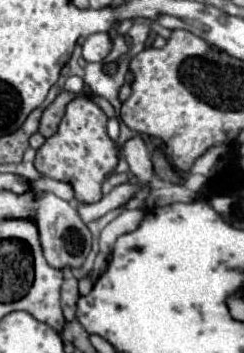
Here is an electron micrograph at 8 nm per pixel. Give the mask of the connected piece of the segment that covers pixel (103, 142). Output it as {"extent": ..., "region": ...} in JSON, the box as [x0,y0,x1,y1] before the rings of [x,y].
{"extent":[34,97,119,203],"region":[[[76,97],[68,103],[66,115],[50,139],[38,149],[34,167],[44,177],[66,181],[74,189],[74,197],[80,203],[96,203],[102,199],[102,181],[114,173],[119,155],[112,139],[106,133],[108,117],[104,111],[88,97]]]}

